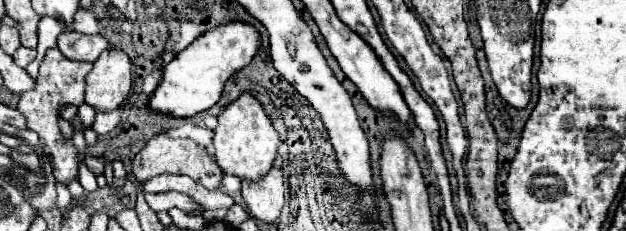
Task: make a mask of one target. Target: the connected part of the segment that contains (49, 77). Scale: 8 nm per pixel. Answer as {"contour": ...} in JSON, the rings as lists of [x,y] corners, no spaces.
{"contour":[[[57,47],[47,49],[45,59],[41,61],[39,67],[39,77],[35,81],[35,87],[25,91],[19,99],[19,113],[23,113],[27,117],[27,127],[37,131],[39,135],[39,143],[43,147],[43,151],[51,157],[51,165],[53,165],[53,175],[59,183],[69,183],[77,177],[77,169],[79,169],[79,161],[77,161],[77,149],[73,147],[73,141],[63,137],[61,129],[59,129],[59,113],[63,107],[67,105],[83,105],[83,95],[85,95],[85,75],[93,69],[93,63],[85,63],[85,61],[71,61],[67,59]]]}

